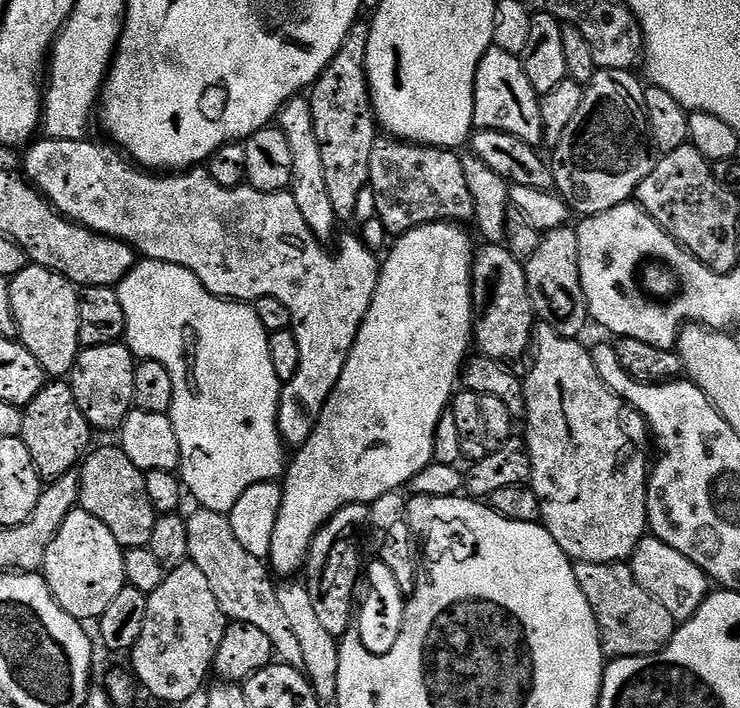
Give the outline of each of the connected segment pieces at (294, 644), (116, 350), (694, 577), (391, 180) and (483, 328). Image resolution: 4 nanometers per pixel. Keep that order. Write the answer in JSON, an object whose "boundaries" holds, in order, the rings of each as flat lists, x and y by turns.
{"boundaries":[[[197,507,195,511,186,516,190,534,188,558,190,563,198,566,198,570,202,570,202,574,206,574,210,590,214,590,225,616,232,622,250,622,250,626,258,626,258,630,264,631,266,638,270,638,273,653,283,663,291,668,303,669,301,643,282,610,276,592,278,584,269,565,254,558,254,554,249,554,238,538,234,538,234,530,225,513,202,507]],[[127,343,103,344,102,346,81,347,76,364,70,373,70,383,78,410,86,414,93,429,104,432,119,429,124,420,134,410,134,374,137,359,132,355]],[[648,534,638,542,630,567,642,590,658,598,658,602,662,602,662,606,666,606,666,610,670,610,670,614,678,622,689,620,710,595,708,575,697,564,690,562,686,554,678,554,678,550,666,546,666,542,662,542,657,536]],[[378,138,374,142,374,150,370,150,370,196,372,192,372,200,376,203,375,219,382,222,382,226,393,237,399,238,404,233,414,230,418,226,426,226,427,224,442,224,445,222,455,222,461,226,467,225,469,222,475,221,474,214,474,198,470,195,470,189,466,186,466,173,462,171,462,162,460,161,461,153,451,148,427,148,425,144,409,144,395,138]],[[504,244,483,245,472,266,472,302,474,305,474,344,479,355,501,362,520,360,529,355,534,344,538,317,526,282,524,264]]]}

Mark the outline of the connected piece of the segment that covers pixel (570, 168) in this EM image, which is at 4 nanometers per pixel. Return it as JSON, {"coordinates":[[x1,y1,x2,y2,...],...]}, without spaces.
{"coordinates":[[599,69,593,80,590,81,584,90,584,97,582,98,582,106,578,106,578,114,574,114,574,118,570,121,570,126,566,126,566,134,562,134,562,138,554,146,556,152,550,156,550,163,552,166,552,179,554,181,555,191,558,193,559,199,565,200,569,208,577,217,583,218,585,216,593,216,594,214,602,214,606,210,610,210,619,204,629,203,635,197,638,186,646,178,646,174,650,174,652,165,654,163,654,147,650,139,649,133,649,119,646,106,646,98,644,97,645,85,640,85,640,80,636,77,635,71,629,70,623,72,622,70,606,70]]}

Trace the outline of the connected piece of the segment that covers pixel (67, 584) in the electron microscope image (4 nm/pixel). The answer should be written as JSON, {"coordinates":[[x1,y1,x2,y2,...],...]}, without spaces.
{"coordinates":[[77,506,72,509,70,514,66,514,54,542,50,542,50,546,46,550,42,575,50,586,58,606,62,606,62,610,66,614,70,614,81,622,89,622,88,620,96,622,106,610,106,606,110,606,110,602,114,602,118,590,126,587,124,554,125,549,120,547,118,538,114,538,114,534,110,534,107,526,98,522,98,518,94,518,94,514]]}

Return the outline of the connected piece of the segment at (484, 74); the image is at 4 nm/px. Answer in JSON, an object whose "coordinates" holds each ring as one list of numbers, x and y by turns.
{"coordinates":[[495,46,489,48,476,71,472,123,480,130,489,128,495,132,514,134,514,138,533,146,544,144,540,97,536,95,534,86,530,86,530,78,526,78,521,57]]}

